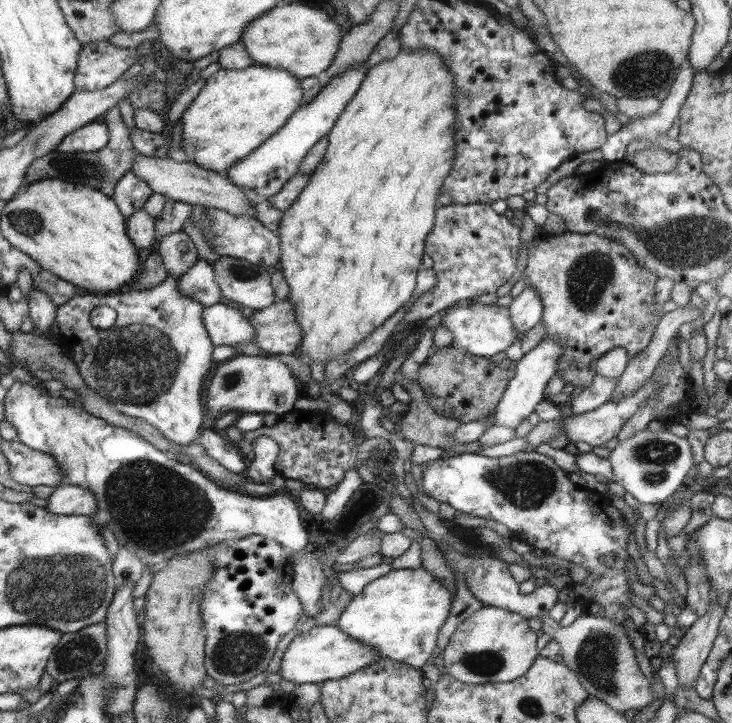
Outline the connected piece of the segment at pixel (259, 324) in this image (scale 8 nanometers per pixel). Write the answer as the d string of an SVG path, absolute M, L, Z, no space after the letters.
M280 301L271 304L271 307L252 312L248 319L254 331L252 341L261 352L287 359L297 352L302 330L294 322L292 309L293 305L288 301Z

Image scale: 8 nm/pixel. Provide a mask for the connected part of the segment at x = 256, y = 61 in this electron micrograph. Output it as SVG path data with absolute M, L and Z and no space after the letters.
M287 4L273 7L270 11L259 15L259 20L253 20L245 32L241 44L245 46L247 55L254 65L281 68L291 73L299 80L307 77L318 77L334 63L334 57L339 50L339 28L323 11Z

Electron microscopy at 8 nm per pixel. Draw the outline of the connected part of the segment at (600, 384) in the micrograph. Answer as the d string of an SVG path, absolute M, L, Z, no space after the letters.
M594 375L594 380L589 384L576 398L571 400L571 415L580 415L592 410L597 406L608 402L611 392L615 389L619 376L617 378L603 378Z

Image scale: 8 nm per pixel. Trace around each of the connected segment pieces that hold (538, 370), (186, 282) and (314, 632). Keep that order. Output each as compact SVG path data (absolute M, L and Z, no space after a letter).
M545 337L516 362L515 374L492 412L495 414L495 425L515 428L522 419L534 412L539 402L546 400L544 389L549 379L555 374L555 365L561 353L563 353L563 346Z
M199 259L178 278L178 290L190 300L209 307L219 303L220 289L214 282L211 264Z
M312 625L295 635L281 656L279 674L281 679L293 682L295 685L311 683L318 684L327 680L343 678L379 659L379 654L352 640L351 636L336 626Z

